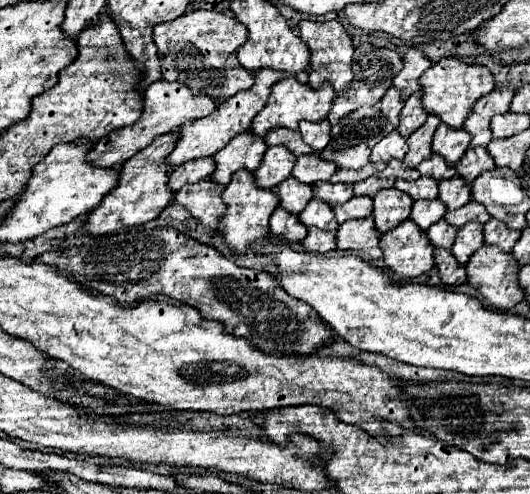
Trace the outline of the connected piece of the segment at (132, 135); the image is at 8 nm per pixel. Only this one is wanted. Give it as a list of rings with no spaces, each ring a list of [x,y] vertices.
[[[157,80],[157,82],[149,84],[145,88],[145,92],[143,92],[143,112],[141,112],[141,118],[135,124],[131,124],[131,126],[123,126],[119,130],[113,130],[111,134],[99,138],[95,142],[95,146],[91,146],[91,150],[87,152],[87,162],[97,166],[97,168],[119,170],[125,160],[129,160],[133,154],[137,154],[139,150],[149,146],[157,136],[175,132],[185,122],[209,116],[215,110],[215,106],[217,104],[211,98],[203,96],[203,94],[201,96],[193,96],[191,90],[185,84]]]

